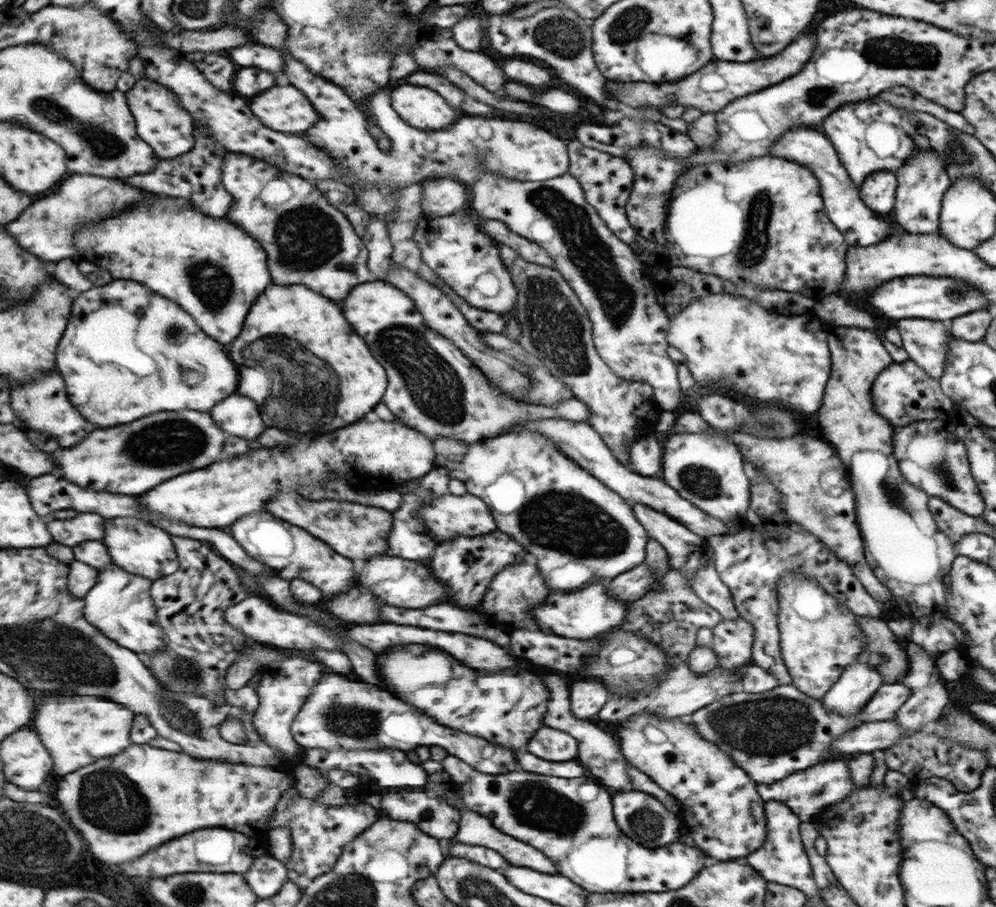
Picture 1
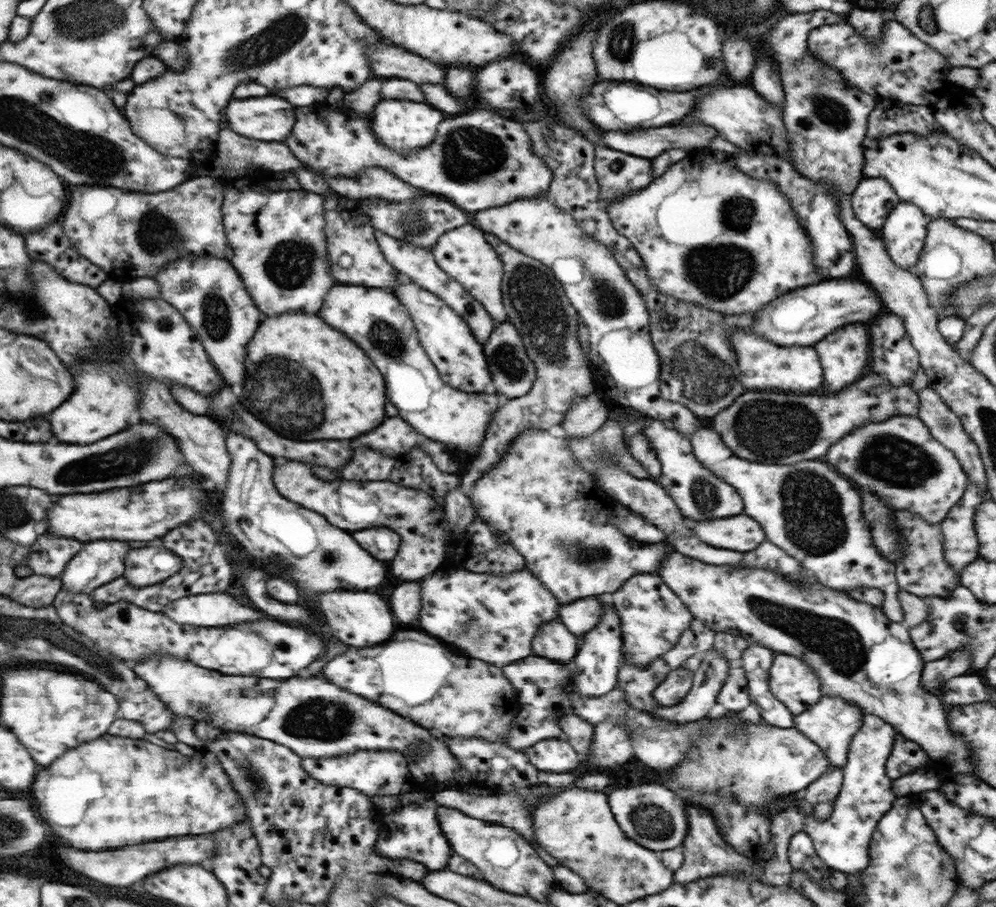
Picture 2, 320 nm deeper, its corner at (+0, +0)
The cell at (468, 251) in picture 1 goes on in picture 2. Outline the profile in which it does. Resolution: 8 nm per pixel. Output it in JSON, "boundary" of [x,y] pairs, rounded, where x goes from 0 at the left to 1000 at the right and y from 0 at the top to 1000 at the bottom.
{"boundary":[[[467,247],[450,254],[431,275],[438,292],[449,304],[461,312],[479,333],[482,333],[493,353],[498,357],[505,356],[508,353],[508,344],[502,327],[504,289],[501,287],[499,279],[485,262],[482,252],[477,254],[475,249]]]}

